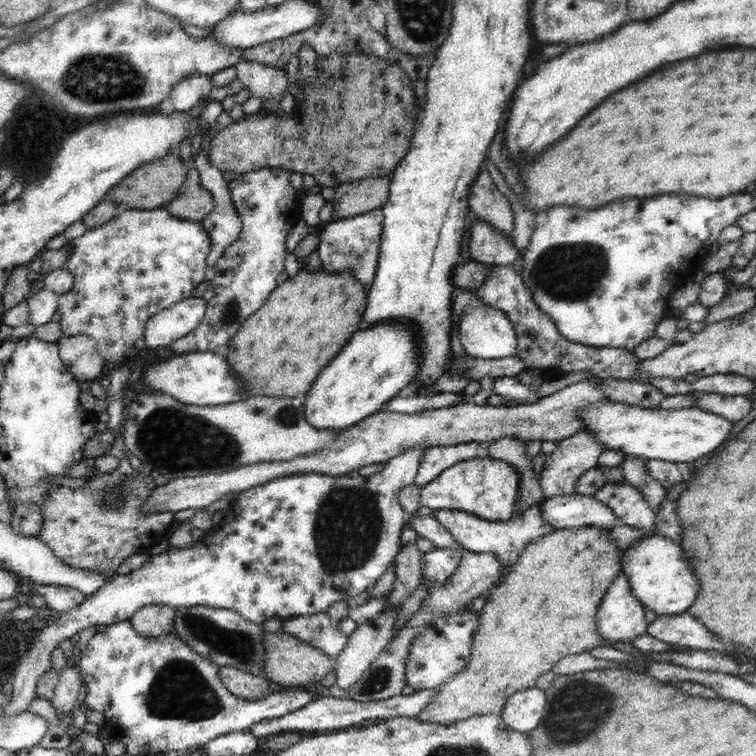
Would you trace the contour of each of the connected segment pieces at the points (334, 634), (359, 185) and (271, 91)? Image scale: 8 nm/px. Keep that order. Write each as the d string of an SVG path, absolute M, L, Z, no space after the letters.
M319 612L284 620L280 632L296 637L321 650L326 656L335 658L349 638L340 631L338 625L338 620L330 620L326 612Z
M392 173L388 176L370 176L340 184L330 200L333 206L331 220L342 220L380 208L388 200L390 176Z
M248 61L236 62L234 68L238 73L241 89L248 90L250 95L266 100L281 100L288 89L283 69Z

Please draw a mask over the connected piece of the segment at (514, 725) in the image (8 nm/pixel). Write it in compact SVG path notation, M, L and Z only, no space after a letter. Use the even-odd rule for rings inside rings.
M522 689L508 697L500 715L512 730L529 733L540 724L546 703L544 689Z

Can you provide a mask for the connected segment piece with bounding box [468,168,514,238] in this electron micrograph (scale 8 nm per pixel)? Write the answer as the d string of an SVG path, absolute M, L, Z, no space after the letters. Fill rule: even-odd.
M480 170L468 196L468 219L482 219L508 238L513 238L513 218L508 198L498 190L488 170Z

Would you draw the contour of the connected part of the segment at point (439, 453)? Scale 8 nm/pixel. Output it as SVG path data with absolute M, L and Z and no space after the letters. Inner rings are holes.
M478 442L427 447L422 454L422 462L420 462L420 468L418 468L413 484L422 489L432 480L436 480L436 476L440 476L444 470L453 464L482 456L484 456L484 452Z

